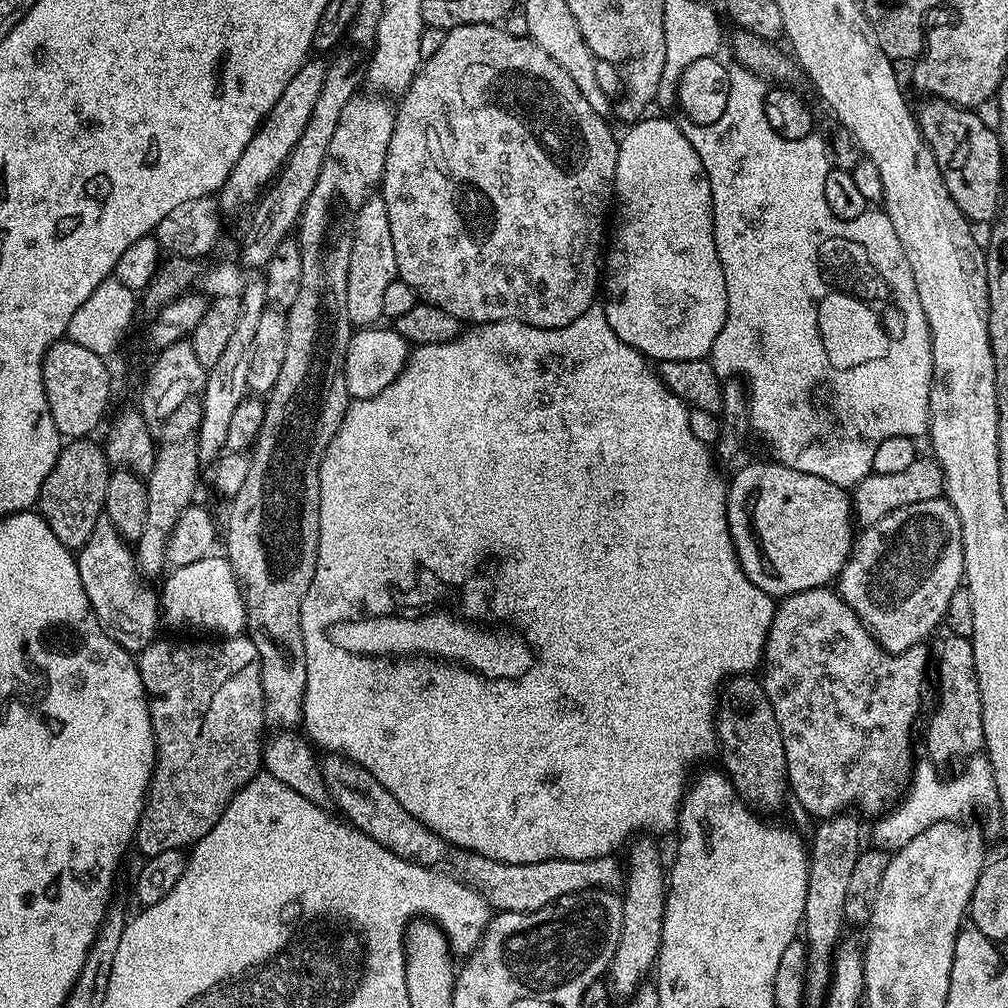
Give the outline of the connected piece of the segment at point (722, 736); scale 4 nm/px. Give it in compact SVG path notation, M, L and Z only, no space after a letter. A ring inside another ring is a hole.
M755 675L733 676L721 687L716 705L716 738L723 771L745 804L764 814L782 807L784 795L790 792L782 730L778 730L778 718L774 718L763 683Z

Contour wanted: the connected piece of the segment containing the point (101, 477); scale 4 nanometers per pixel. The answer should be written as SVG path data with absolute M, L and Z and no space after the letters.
M72 438L61 447L56 464L40 488L38 511L60 542L79 550L90 538L94 526L104 516L106 489L110 486L113 469L103 447L92 438Z

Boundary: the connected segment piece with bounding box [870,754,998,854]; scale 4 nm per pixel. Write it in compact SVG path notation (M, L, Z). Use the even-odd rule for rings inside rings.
M977 754L971 757L963 765L965 768L957 776L950 777L949 780L943 780L936 773L939 772L937 765L931 762L923 763L915 765L903 799L887 815L873 823L877 824L872 828L871 847L883 848L885 852L891 854L897 848L901 848L910 838L918 838L918 834L922 834L922 830L926 830L938 822L968 818L964 816L970 815L972 808L995 809L997 807L994 778L987 759L983 755Z

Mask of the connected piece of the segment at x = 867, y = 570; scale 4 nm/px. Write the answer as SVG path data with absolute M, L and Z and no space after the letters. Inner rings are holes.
M941 498L938 500L931 500L930 502L914 502L914 506L902 506L901 508L894 510L890 514L886 514L886 518L882 518L878 522L867 525L867 527L865 527L861 532L864 533L862 533L861 536L859 533L858 539L855 541L854 547L852 549L851 557L848 563L844 565L844 571L841 572L838 577L839 594L841 598L843 598L843 600L845 600L848 605L857 612L857 614L860 616L861 622L868 625L868 627L872 629L872 635L876 637L876 640L878 641L878 643L880 643L880 645L882 645L882 647L884 647L888 652L905 652L910 646L914 646L915 644L927 641L929 639L927 636L930 635L936 627L941 627L944 615L946 614L946 606L950 602L950 598L954 598L954 590L958 590L962 587L962 581L964 579L964 555L962 554L962 522L958 522L958 514L954 510L954 506L950 506L948 499Z

